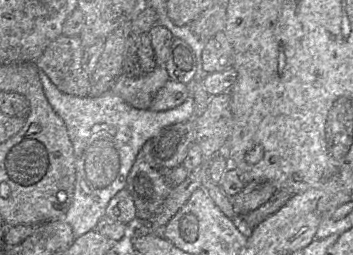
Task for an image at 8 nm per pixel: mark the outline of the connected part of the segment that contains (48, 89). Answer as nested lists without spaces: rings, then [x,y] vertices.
[[[164,17],[164,22],[158,22],[169,29],[175,38],[180,38],[187,42],[195,52],[197,59],[197,70],[194,79],[187,84],[188,97],[179,106],[166,111],[152,111],[150,109],[137,109],[126,103],[121,97],[117,96],[111,90],[106,91],[99,97],[78,97],[61,92],[45,74],[38,68],[38,74],[44,89],[44,93],[55,110],[66,124],[69,137],[72,141],[75,153],[76,181],[75,192],[72,203],[64,216],[66,222],[70,224],[75,238],[78,238],[89,231],[95,230],[98,222],[105,216],[107,206],[110,200],[121,190],[126,189],[127,177],[136,161],[143,145],[156,136],[161,129],[171,124],[185,122],[195,118],[194,116],[194,89],[195,85],[201,82],[206,76],[202,66],[202,51],[206,41],[194,34],[188,25],[178,26],[172,20]]]

